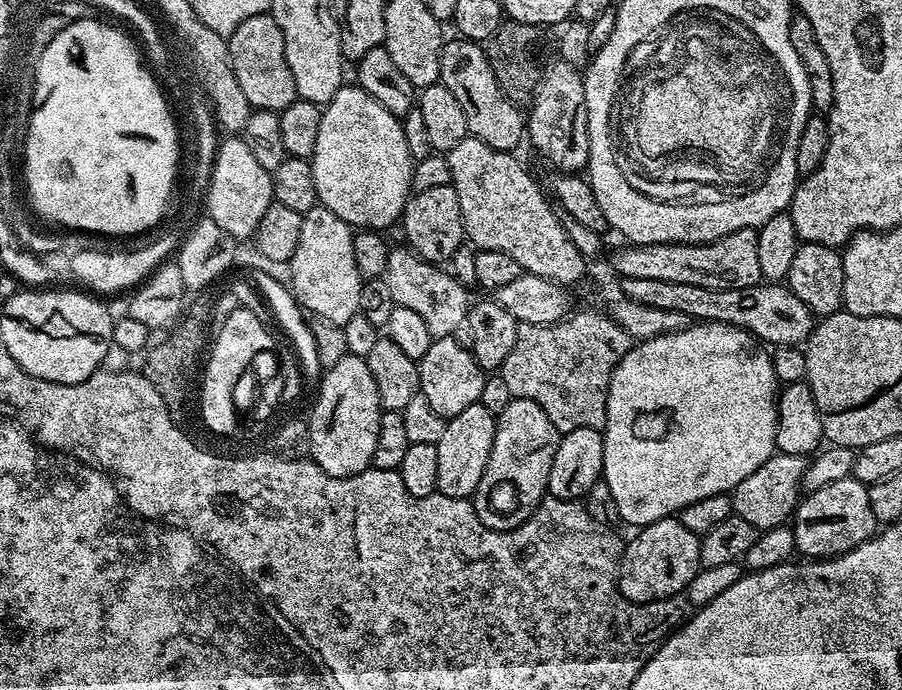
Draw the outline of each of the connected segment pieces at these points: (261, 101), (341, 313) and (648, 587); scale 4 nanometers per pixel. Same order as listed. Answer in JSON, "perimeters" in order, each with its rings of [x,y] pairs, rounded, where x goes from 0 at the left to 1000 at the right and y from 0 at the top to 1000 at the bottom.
{"perimeters":[[[[292,17],[273,26],[252,59],[259,113],[264,113],[264,125],[268,125],[268,136],[273,136],[273,148],[279,158],[309,165],[329,145],[326,107],[322,107],[322,90],[317,90],[317,55],[302,22]]],[[[358,299],[345,301],[335,312],[335,333],[330,339],[330,362],[322,378],[324,409],[322,422],[338,454],[381,471],[399,449],[397,386],[392,386],[391,332],[375,310]]],[[[742,751],[731,754],[724,759],[713,761],[710,771],[700,784],[698,781],[692,790],[692,803],[687,809],[687,828],[685,830],[685,845],[687,858],[704,875],[720,875],[726,870],[737,870],[744,864],[753,864],[759,855],[758,851],[771,838],[775,829],[778,829],[776,816],[776,778],[769,775],[752,751]]]]}

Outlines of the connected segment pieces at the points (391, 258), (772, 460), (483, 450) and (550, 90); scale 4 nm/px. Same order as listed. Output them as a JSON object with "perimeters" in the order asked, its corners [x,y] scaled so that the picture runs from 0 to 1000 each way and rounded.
{"perimeters":[[[[445,357],[431,364],[424,404],[428,414],[432,414],[432,432],[437,432],[439,445],[459,449],[459,455],[465,455],[468,467],[472,467],[472,478],[477,478],[481,490],[501,487],[509,475],[511,480],[516,474],[521,445],[520,419],[508,410],[500,393],[477,383],[451,358]]],[[[860,655],[854,664],[844,667],[841,675],[835,678],[831,693],[823,693],[823,699],[818,699],[818,704],[812,709],[813,743],[831,757],[831,762],[843,771],[873,761],[889,723],[889,693],[895,680],[896,667],[885,658]]],[[[532,584],[517,588],[512,600],[500,604],[490,623],[490,635],[482,643],[486,652],[486,699],[483,713],[490,719],[517,725],[528,717],[530,699],[539,681],[550,628],[550,603]]],[[[624,90],[609,91],[583,162],[583,197],[625,252],[643,252],[651,245],[654,200],[650,183],[650,130],[646,109]]]]}

